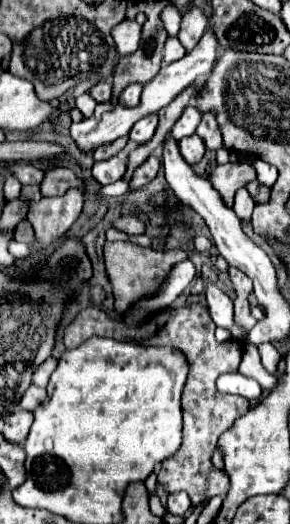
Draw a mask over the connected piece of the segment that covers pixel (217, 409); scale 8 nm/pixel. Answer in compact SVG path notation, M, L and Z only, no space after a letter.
M191 303L185 307L167 307L157 311L151 319L137 325L127 325L123 321L111 319L103 309L89 307L83 309L75 321L65 329L65 347L75 349L83 341L91 339L93 335L111 337L117 341L129 341L135 345L167 345L177 347L187 355L189 361L189 377L183 389L181 407L183 407L183 445L173 459L161 463L161 471L157 473L157 481L165 487L165 491L185 491L191 497L193 507L201 505L205 499L215 495L227 495L229 491L229 477L217 469L211 461L213 457L213 433L225 431L235 417L245 415L251 409L251 403L239 395L225 395L219 393L215 381L221 373L237 371L243 357L243 343L239 339L229 339L225 343L215 341L215 323L209 315L209 309L201 303Z

